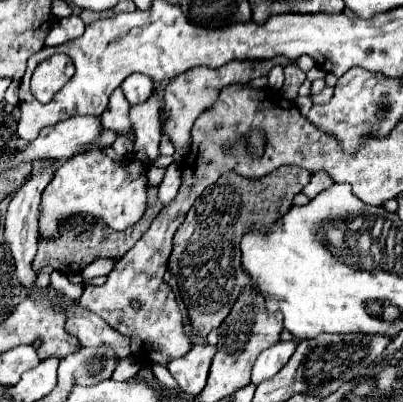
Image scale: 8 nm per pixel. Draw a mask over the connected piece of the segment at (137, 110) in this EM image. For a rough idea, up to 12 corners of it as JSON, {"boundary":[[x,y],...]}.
{"boundary":[[160,101],[131,106],[135,158],[151,164],[159,156]]}

